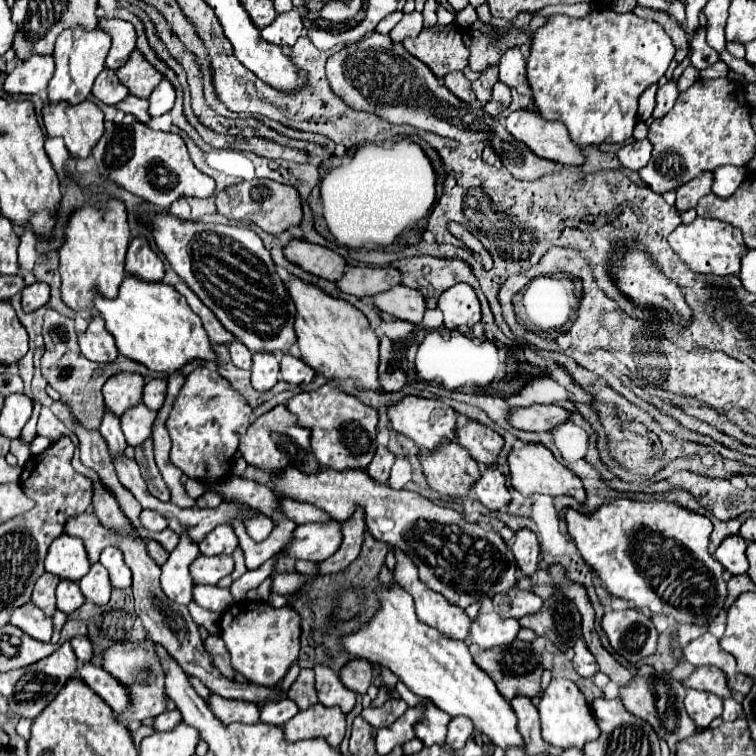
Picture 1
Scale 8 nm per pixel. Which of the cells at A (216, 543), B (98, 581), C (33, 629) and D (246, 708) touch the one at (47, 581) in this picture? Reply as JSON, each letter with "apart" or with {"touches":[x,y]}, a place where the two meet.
{"A":"apart","B":"apart","C":{"touches":[41,609]},"D":"apart"}

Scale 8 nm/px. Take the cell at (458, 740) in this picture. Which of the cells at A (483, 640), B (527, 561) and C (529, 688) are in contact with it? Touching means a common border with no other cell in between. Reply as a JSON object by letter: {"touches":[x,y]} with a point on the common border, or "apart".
{"A":"apart","B":"apart","C":"apart"}

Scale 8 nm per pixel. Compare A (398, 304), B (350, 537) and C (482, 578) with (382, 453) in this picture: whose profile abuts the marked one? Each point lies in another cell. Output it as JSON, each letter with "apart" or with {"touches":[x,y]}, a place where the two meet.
{"A":"apart","B":"apart","C":{"touches":[373,479]}}

